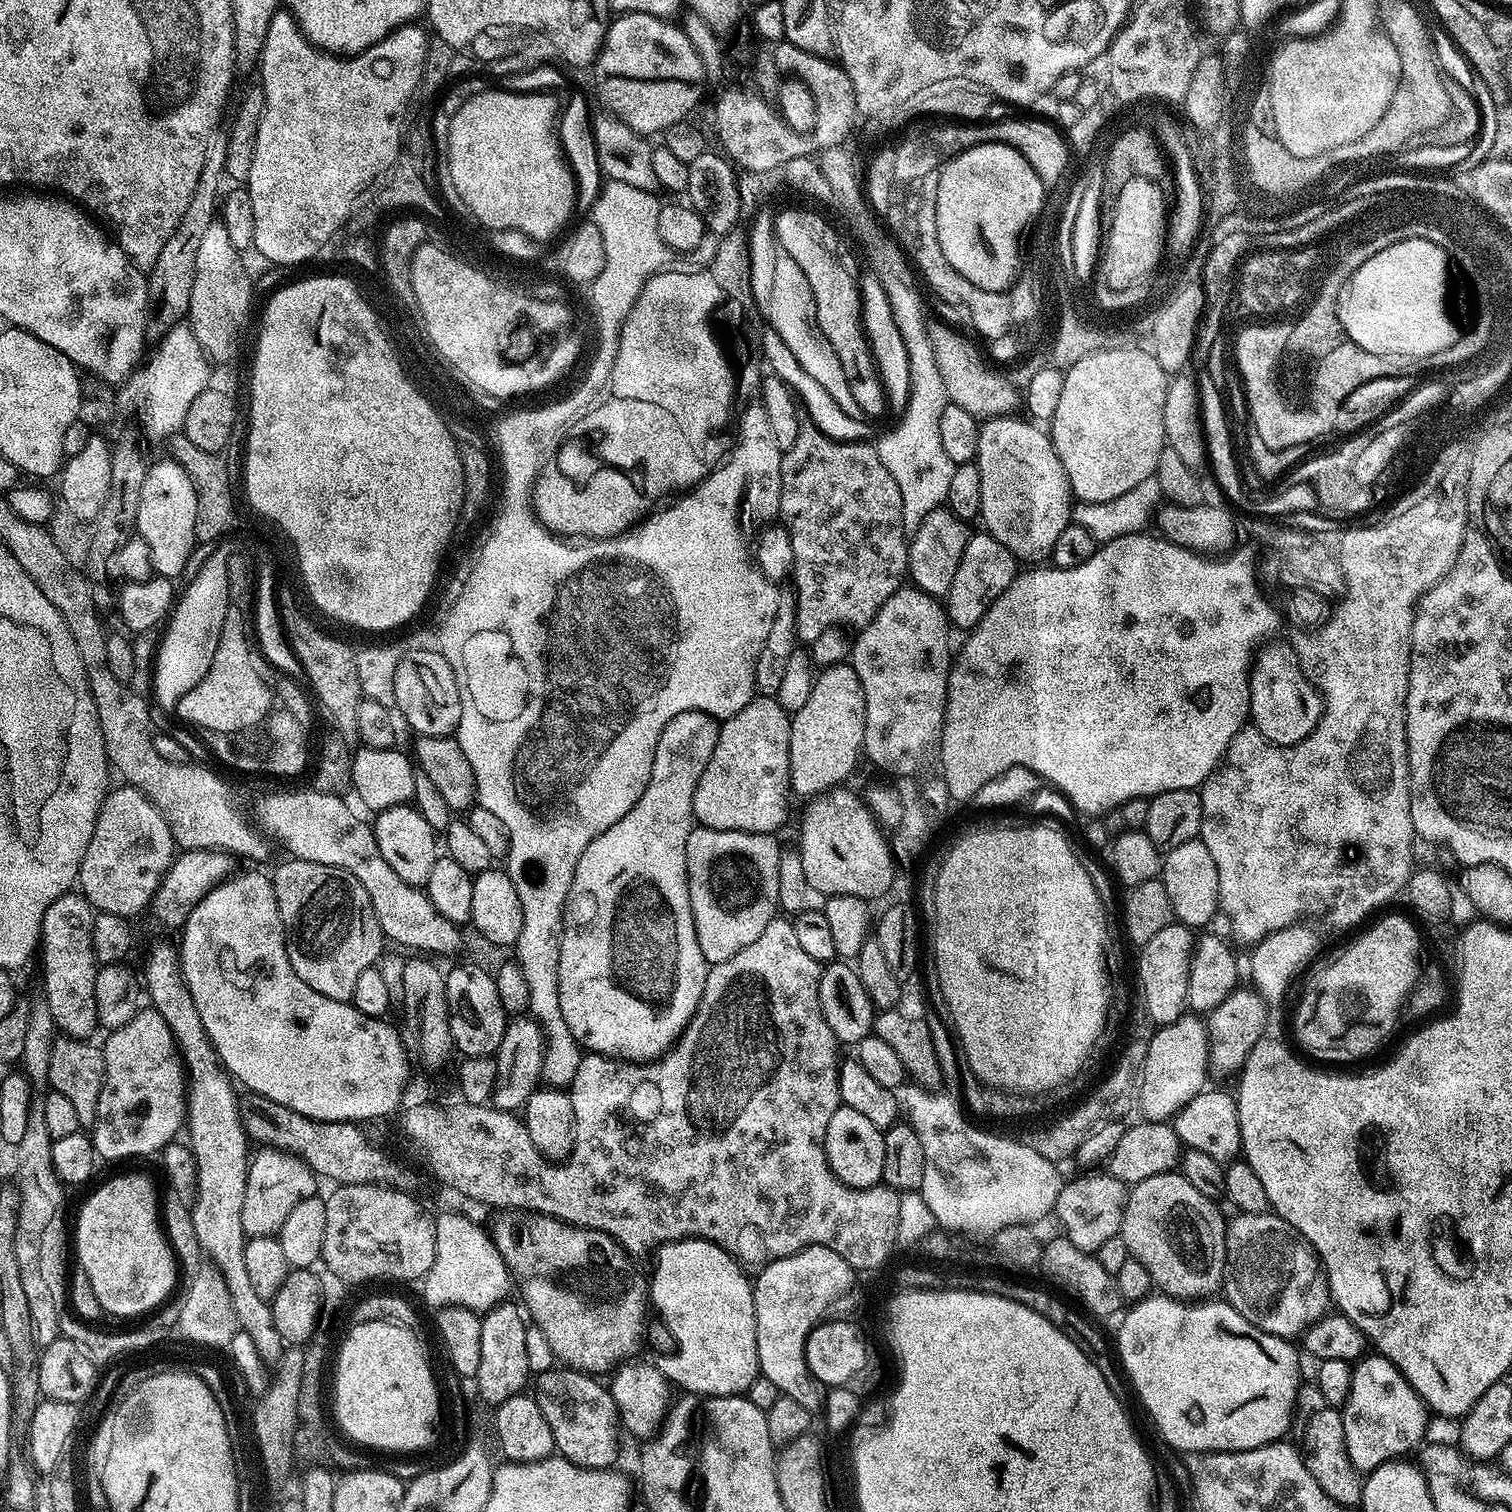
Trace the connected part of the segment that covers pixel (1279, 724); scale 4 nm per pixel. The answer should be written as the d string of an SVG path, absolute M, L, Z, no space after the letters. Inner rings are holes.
M1291 643L1275 644L1268 646L1273 648L1265 647L1252 663L1250 720L1270 743L1289 748L1301 744L1318 726L1324 712L1324 697L1306 678L1295 647Z

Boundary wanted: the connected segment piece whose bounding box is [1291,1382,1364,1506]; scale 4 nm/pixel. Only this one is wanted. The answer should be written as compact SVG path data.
M1315 1382L1301 1383L1296 1395L1296 1411L1292 1413L1291 1431L1294 1436L1296 1432L1295 1447L1299 1448L1302 1462L1306 1462L1306 1470L1310 1470L1314 1482L1339 1504L1356 1506L1364 1485L1346 1454L1346 1430L1342 1430L1340 1414L1341 1409L1330 1407L1326 1398L1322 1398L1322 1390L1318 1390Z

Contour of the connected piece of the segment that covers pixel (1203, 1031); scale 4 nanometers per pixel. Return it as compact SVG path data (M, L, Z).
M1185 1014L1173 1024L1166 1024L1155 1029L1149 1043L1149 1053L1146 1054L1145 1078L1143 1079L1142 1092L1138 1101L1139 1111L1145 1112L1147 1119L1152 1122L1168 1122L1176 1113L1181 1112L1199 1092L1205 1091L1210 1073L1208 1026L1203 1019L1192 1014Z

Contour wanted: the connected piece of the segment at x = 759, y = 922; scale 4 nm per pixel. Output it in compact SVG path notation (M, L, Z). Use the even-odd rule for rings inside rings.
M703 826L693 827L690 838L686 838L686 870L688 871L688 893L690 894L690 906L694 918L694 930L698 934L698 946L702 946L702 954L708 959L709 965L726 962L726 958L734 958L738 950L746 950L750 942L756 941L762 930L770 926L772 920L777 919L780 903L778 902L778 862L782 845L776 841L775 835L767 832L731 832L730 830L714 830Z

